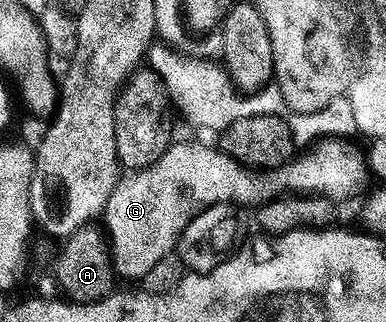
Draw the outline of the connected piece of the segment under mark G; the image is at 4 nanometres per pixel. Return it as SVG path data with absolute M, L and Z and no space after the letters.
M325 138L320 142L314 143L312 147L302 154L294 155L293 159L288 164L281 165L280 168L271 168L268 170L258 170L255 168L247 168L244 164L240 164L235 158L231 158L226 152L222 152L220 147L213 146L208 148L205 144L180 144L180 142L174 142L170 144L169 148L161 157L155 161L151 166L146 168L139 168L132 171L130 174L125 174L120 177L115 186L115 190L111 190L111 198L107 198L107 206L103 213L104 231L107 233L107 239L109 241L109 253L113 258L114 271L118 277L126 276L127 279L133 280L133 282L140 281L143 274L147 274L147 270L151 270L151 266L155 266L155 262L159 262L159 258L170 255L178 247L181 235L185 227L190 224L191 221L196 218L197 215L205 208L210 208L216 204L231 204L234 206L242 206L241 204L253 204L252 206L260 206L269 200L276 200L286 193L289 194L312 194L314 196L325 196L328 200L334 202L340 202L345 200L348 196L353 196L361 187L365 184L365 176L367 177L367 156L364 151L361 152L353 144L348 144L349 140L345 138Z

